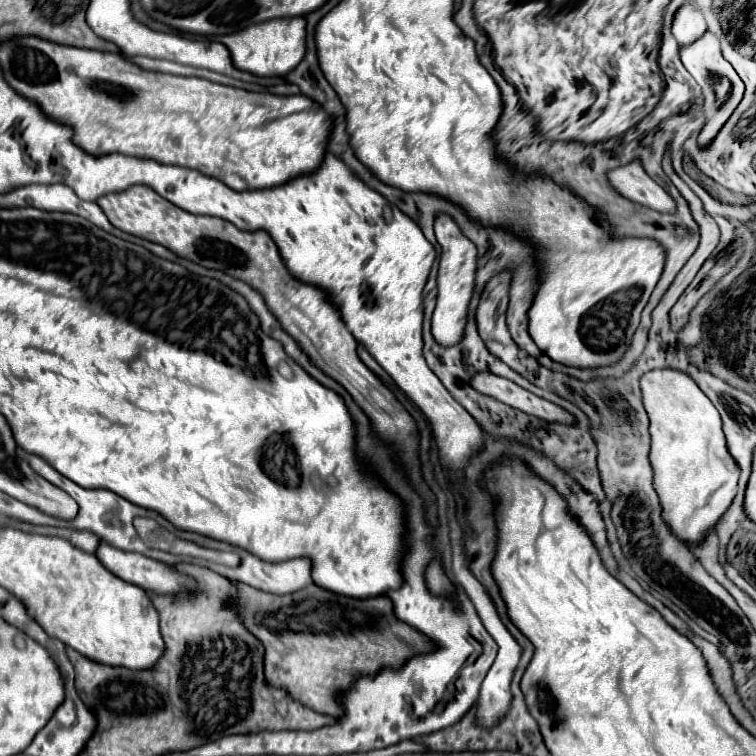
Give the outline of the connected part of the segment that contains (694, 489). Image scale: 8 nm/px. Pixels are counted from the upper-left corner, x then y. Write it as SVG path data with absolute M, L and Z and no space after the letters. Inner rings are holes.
M657 368L647 372L639 380L643 404L651 420L651 466L655 478L655 490L661 498L663 518L669 524L671 532L679 540L687 542L701 542L705 532L717 524L717 516L721 516L731 500L735 498L737 480L739 480L739 466L735 464L733 456L725 446L725 434L721 430L721 416L711 400L701 392L691 376L675 368Z

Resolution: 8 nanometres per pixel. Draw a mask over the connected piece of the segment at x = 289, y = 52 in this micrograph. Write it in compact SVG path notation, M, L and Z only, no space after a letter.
M293 16L291 20L265 20L263 24L247 26L235 34L219 36L219 42L231 50L233 64L239 70L249 70L257 76L287 76L305 56L305 18Z

